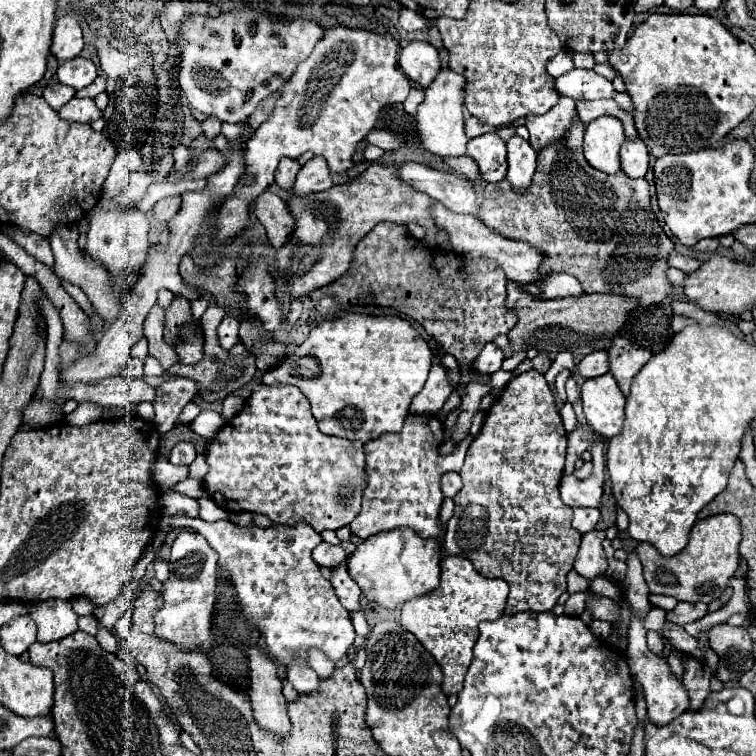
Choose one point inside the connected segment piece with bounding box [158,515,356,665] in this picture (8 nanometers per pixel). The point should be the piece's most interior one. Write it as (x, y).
(282, 593)

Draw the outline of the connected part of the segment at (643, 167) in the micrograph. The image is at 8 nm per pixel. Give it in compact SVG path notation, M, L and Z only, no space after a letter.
M624 139L622 149L620 149L620 169L634 179L640 179L648 171L648 159L650 153L646 145L638 139Z

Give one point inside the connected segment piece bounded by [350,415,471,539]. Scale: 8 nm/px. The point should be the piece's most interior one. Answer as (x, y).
(404, 469)

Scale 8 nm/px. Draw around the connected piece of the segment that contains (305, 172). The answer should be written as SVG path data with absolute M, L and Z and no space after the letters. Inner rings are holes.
M322 157L310 159L298 171L298 177L296 177L296 183L294 183L296 195L300 195L300 197L306 197L306 195L318 193L318 191L326 191L330 187L332 187L332 177L330 177L328 165Z

